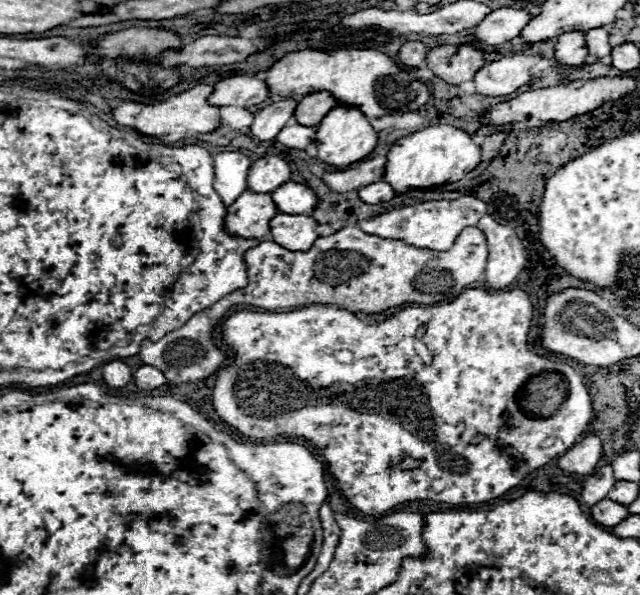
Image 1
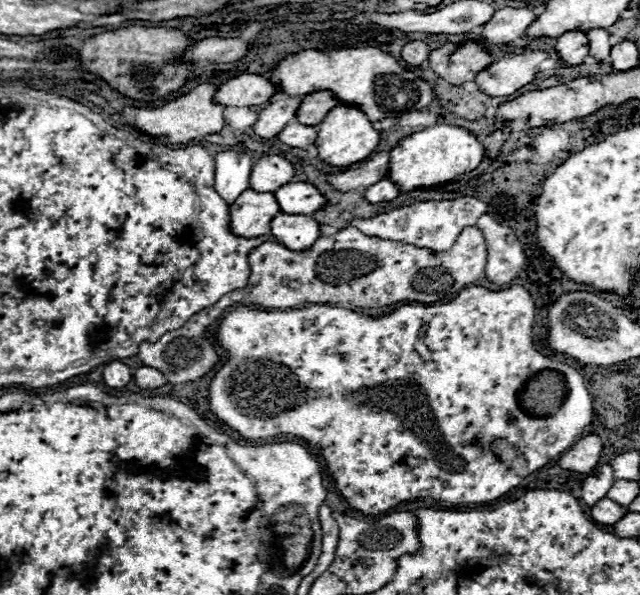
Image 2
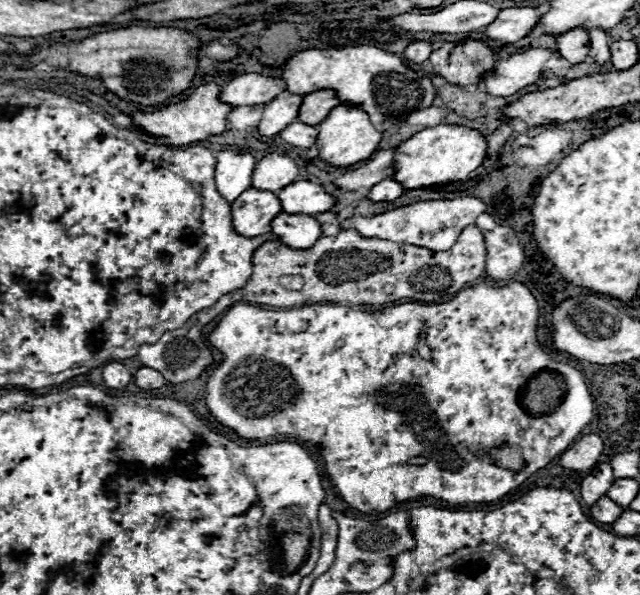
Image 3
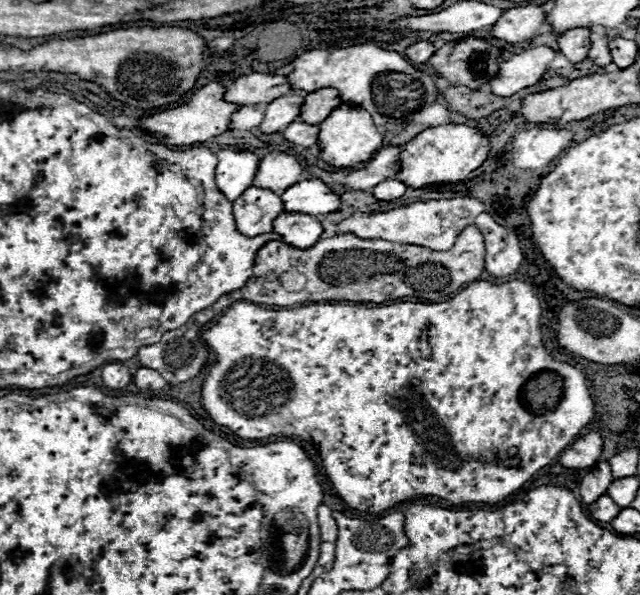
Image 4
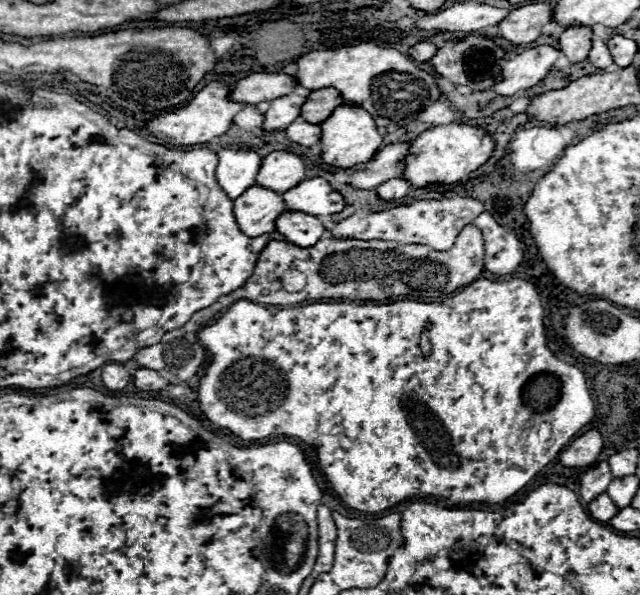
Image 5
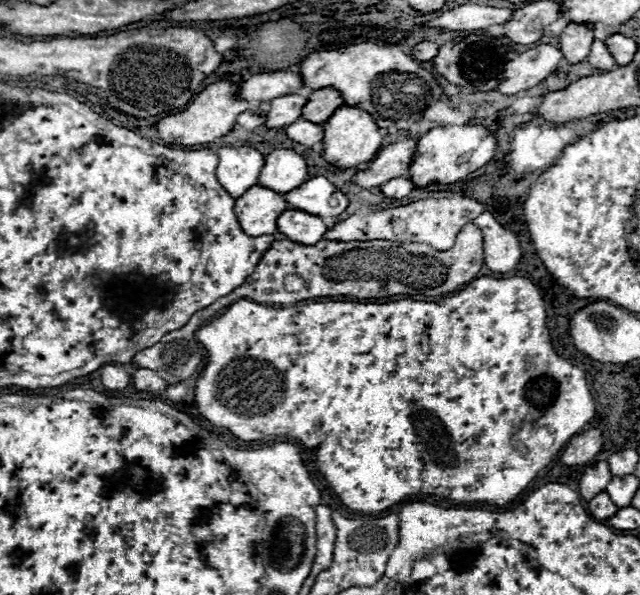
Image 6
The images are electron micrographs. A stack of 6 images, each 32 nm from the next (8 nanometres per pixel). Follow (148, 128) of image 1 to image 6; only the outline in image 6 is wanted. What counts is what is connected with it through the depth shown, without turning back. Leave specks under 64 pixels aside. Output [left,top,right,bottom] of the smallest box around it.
[154,80,248,146]

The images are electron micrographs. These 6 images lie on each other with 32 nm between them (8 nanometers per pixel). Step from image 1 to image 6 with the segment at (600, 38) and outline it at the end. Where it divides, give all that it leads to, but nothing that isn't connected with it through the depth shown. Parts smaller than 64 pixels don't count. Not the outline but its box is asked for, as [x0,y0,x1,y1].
[586,40,616,70]

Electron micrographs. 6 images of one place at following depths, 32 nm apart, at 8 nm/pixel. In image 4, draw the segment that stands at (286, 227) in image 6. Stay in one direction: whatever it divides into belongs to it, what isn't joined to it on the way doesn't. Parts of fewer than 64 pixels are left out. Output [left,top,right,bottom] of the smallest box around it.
[274,212,324,250]

